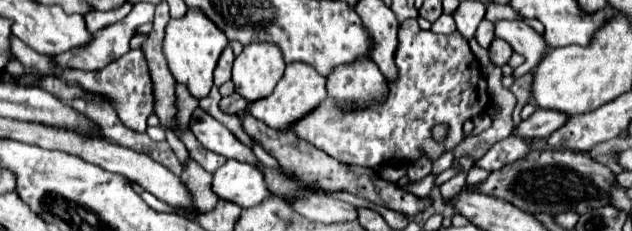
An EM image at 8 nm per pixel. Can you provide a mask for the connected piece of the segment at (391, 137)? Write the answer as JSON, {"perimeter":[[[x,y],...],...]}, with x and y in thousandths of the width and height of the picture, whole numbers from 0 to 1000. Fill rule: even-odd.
{"perimeter":[[[658,82],[636,91],[630,152],[623,238],[630,333],[623,359],[614,359],[611,429],[576,472],[547,472],[525,420],[516,420],[500,472],[472,515],[459,567],[551,714],[595,723],[633,697],[655,706],[671,671],[680,697],[690,697],[699,662],[718,654],[731,610],[731,532],[775,472],[769,342],[759,325],[753,238],[725,134],[690,152],[665,126]],[[690,532],[712,541],[703,619],[690,619],[680,584],[680,558]]]}

